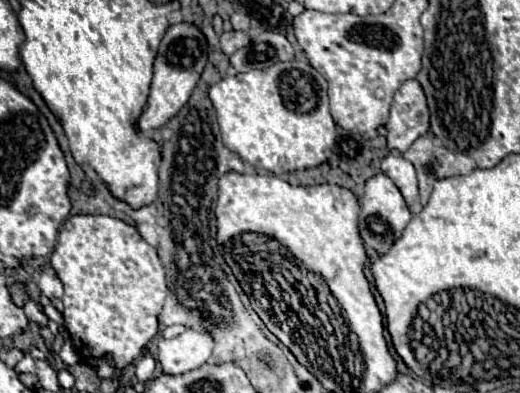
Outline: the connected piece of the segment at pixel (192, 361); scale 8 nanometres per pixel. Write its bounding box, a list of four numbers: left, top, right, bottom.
[158,329,212,375]

